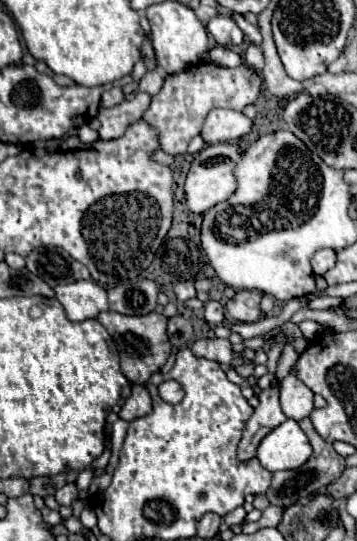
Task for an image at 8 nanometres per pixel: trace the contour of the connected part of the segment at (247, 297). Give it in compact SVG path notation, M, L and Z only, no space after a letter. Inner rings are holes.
M237 290L231 300L227 300L225 308L237 322L257 322L261 318L259 310L261 294L251 290Z

